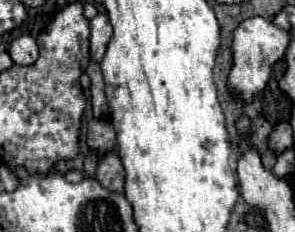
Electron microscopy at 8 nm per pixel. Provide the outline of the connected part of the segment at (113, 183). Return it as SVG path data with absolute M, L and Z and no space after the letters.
M116 151L104 153L104 157L98 163L96 179L102 183L102 187L106 185L106 189L110 189L110 191L124 193L124 167L122 167L122 161L116 155Z

